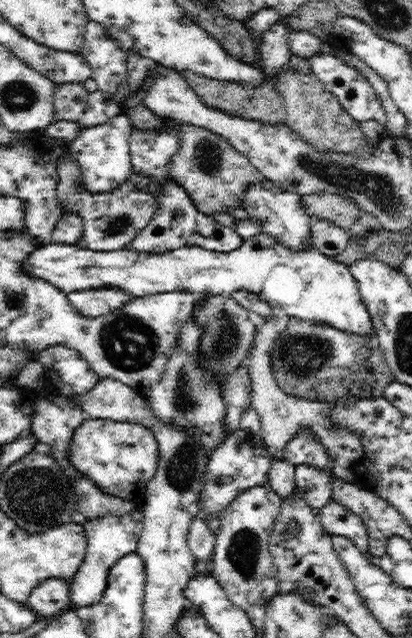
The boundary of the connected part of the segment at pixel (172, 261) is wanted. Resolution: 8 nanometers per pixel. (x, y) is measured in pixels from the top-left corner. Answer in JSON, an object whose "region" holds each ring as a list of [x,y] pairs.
{"region":[[[264,232],[244,240],[238,250],[232,250],[230,253],[204,250],[198,246],[186,246],[167,251],[164,254],[149,254],[149,252],[134,251],[128,248],[111,252],[96,252],[80,249],[77,245],[52,243],[48,246],[41,245],[34,250],[29,261],[26,262],[25,268],[30,275],[34,275],[38,279],[45,279],[66,293],[107,288],[120,289],[133,298],[138,298],[171,291],[185,291],[196,295],[207,293],[222,295],[224,292],[247,290],[256,292],[258,297],[274,311],[285,313],[288,317],[330,325],[334,329],[354,333],[369,342],[375,342],[373,338],[376,334],[376,330],[373,330],[374,319],[370,319],[368,307],[362,303],[358,284],[354,281],[354,276],[350,273],[348,266],[338,263],[334,258],[325,256],[315,249],[306,250],[306,252],[305,250],[293,252]]]}

